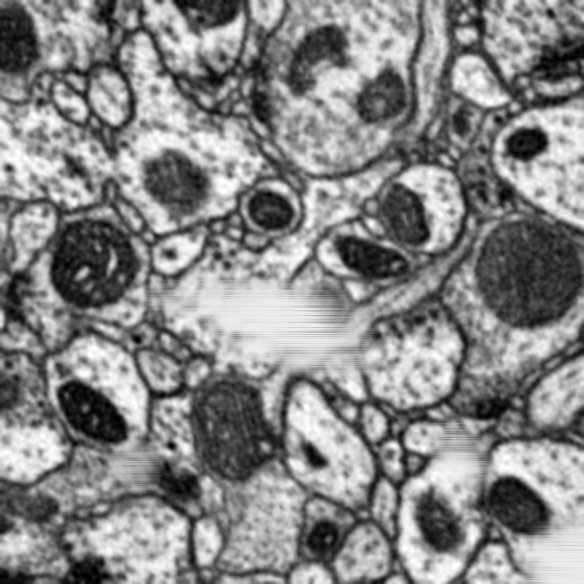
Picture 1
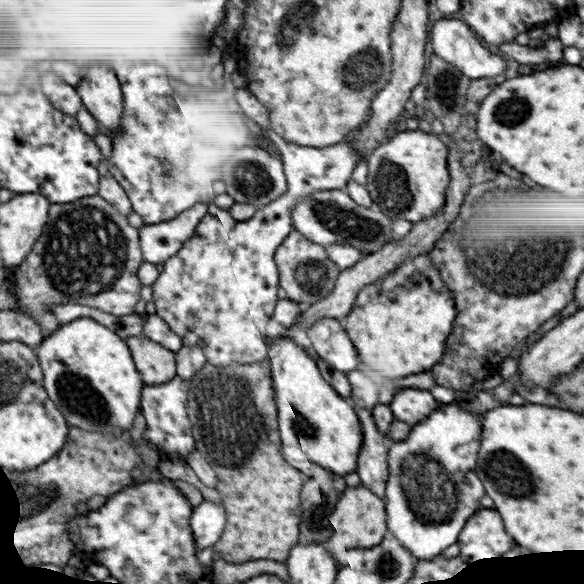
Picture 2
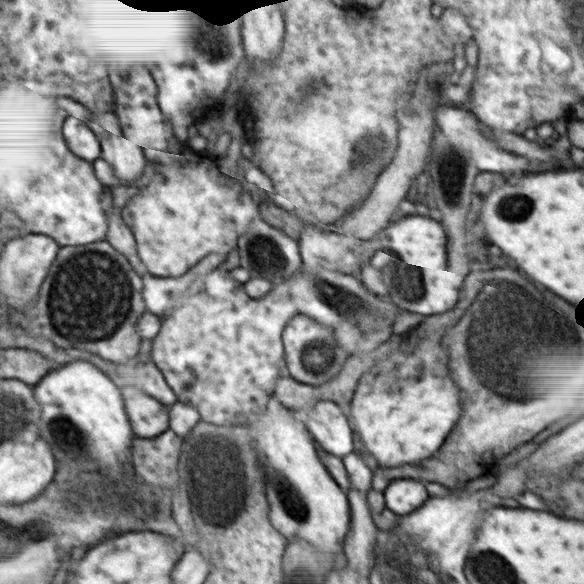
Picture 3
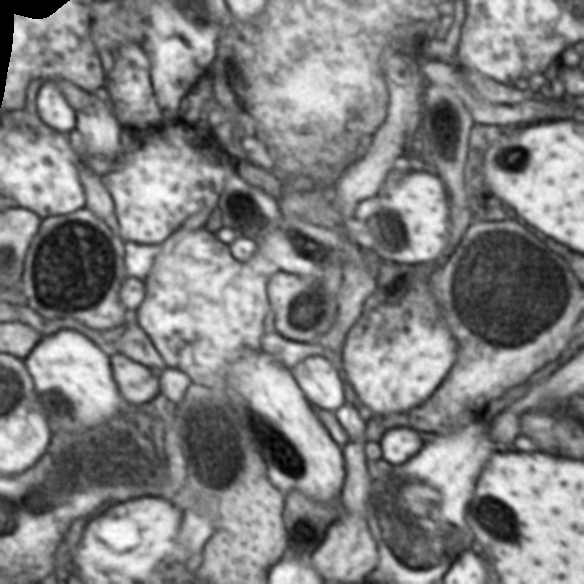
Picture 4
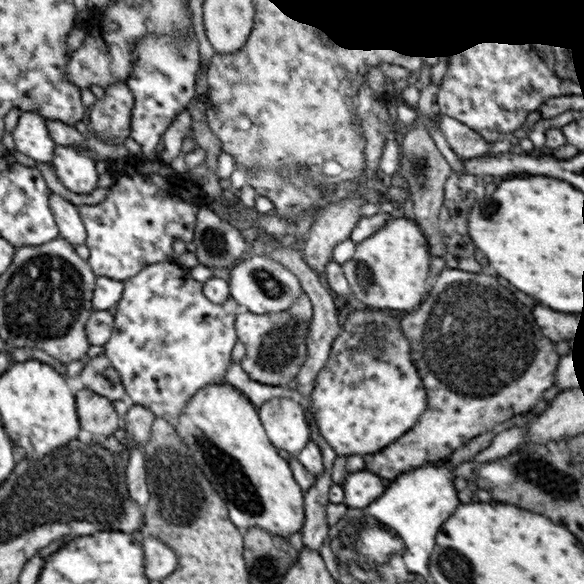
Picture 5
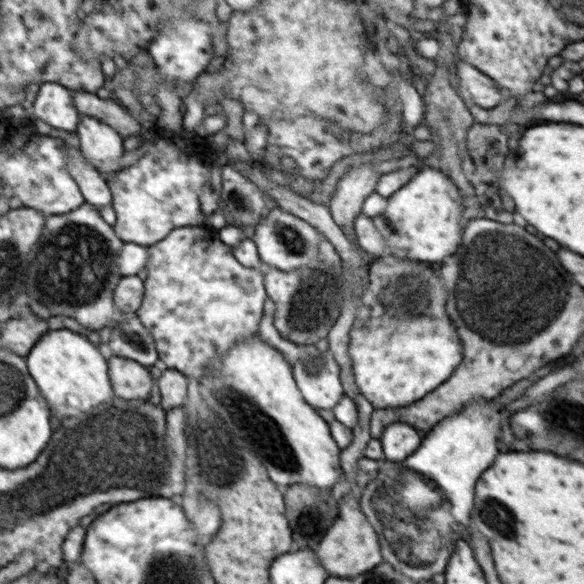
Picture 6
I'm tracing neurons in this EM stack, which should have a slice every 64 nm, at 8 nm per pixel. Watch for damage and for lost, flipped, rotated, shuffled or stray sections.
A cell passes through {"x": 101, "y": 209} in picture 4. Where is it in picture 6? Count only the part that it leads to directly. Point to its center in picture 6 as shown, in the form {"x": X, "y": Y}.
{"x": 95, "y": 188}

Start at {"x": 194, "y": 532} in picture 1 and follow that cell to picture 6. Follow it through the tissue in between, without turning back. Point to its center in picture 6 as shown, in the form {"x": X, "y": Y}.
{"x": 205, "y": 513}

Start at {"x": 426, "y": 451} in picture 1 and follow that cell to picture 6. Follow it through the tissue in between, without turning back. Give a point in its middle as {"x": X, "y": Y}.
{"x": 399, "y": 441}

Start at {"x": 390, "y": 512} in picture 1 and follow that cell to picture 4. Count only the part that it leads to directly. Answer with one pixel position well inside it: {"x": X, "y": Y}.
{"x": 357, "y": 488}

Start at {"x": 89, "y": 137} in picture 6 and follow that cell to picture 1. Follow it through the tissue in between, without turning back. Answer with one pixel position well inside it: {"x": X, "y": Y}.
{"x": 108, "y": 93}

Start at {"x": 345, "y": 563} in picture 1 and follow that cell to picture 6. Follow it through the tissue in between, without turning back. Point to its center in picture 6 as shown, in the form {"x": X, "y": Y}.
{"x": 351, "y": 546}

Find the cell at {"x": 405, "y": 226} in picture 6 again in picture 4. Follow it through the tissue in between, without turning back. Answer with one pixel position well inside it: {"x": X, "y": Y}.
{"x": 412, "y": 223}

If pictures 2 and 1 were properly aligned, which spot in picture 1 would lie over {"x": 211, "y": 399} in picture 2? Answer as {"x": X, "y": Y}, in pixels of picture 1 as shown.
{"x": 217, "y": 411}

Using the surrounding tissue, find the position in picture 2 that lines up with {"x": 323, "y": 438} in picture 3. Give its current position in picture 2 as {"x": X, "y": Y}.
{"x": 325, "y": 354}

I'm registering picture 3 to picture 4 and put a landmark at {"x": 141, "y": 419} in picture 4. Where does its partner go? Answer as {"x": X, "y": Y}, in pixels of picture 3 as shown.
{"x": 148, "y": 453}

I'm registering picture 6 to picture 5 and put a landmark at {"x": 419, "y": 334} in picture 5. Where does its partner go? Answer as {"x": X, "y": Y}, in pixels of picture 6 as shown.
{"x": 450, "y": 285}

